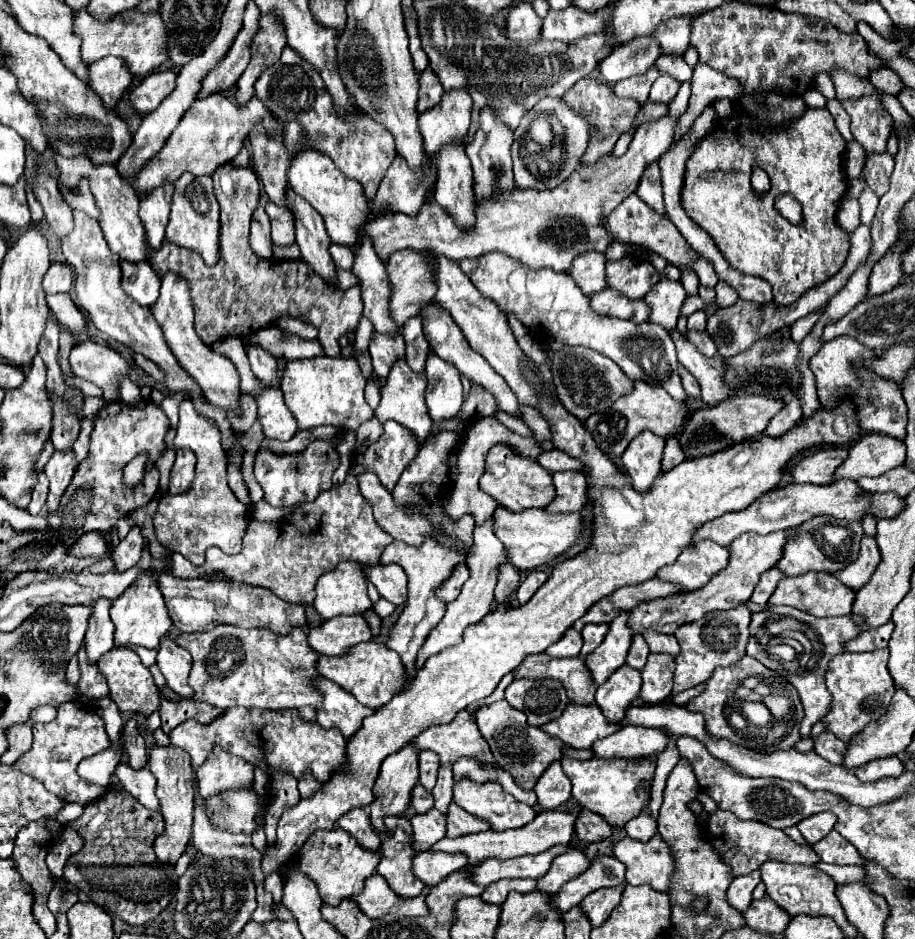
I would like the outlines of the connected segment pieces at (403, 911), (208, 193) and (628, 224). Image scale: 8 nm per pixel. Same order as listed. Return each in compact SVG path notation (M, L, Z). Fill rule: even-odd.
M374 874L366 882L364 890L354 898L354 902L360 906L364 914L370 918L380 918L386 914L398 914L398 916L428 916L428 906L426 906L426 896L430 894L430 888L426 886L420 896L414 898L402 898L392 888L388 882L384 882L384 876Z
M182 174L174 182L174 200L172 200L172 214L166 226L166 240L198 252L208 266L214 266L220 258L220 210L212 190L210 176L192 176Z
M636 194L628 196L614 212L612 216L608 216L608 230L616 236L616 242L630 242L634 244L634 240L644 246L644 248L650 248L652 252L664 256L670 264L678 266L678 268L686 268L686 266L692 266L694 272L698 274L700 278L700 284L704 286L716 286L718 284L718 276L712 268L712 264L708 264L706 260L702 260L702 256L698 256L690 244L680 236L680 232L676 230L676 226L662 214L658 214L656 210L652 210L650 206L646 206Z

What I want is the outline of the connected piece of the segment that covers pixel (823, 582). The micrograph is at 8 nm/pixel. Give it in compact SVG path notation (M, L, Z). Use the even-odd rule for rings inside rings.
M812 570L812 572L806 572L802 576L780 580L778 588L774 590L774 594L770 598L770 604L792 606L792 608L808 612L812 616L826 618L826 616L846 616L852 610L852 600L854 600L854 592L848 586L840 584L840 580L836 580L834 574Z

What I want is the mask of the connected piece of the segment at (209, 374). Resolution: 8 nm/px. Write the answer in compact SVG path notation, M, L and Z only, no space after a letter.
M172 274L162 276L160 298L152 306L152 314L158 320L158 324L162 326L164 336L166 336L176 360L200 384L208 402L214 406L220 406L224 410L232 410L232 412L240 414L242 412L240 402L238 402L240 400L240 376L230 358L222 356L220 352L214 352L194 332L194 312L192 312L192 302L188 296L188 282L180 280L180 276L172 276Z

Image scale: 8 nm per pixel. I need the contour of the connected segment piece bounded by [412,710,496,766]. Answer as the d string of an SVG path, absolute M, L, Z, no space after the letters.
M462 710L450 724L432 726L416 736L416 750L432 750L440 756L442 764L454 764L460 756L474 756L490 766L496 766L492 752L488 752L486 740L480 736L476 722L468 720L468 712Z

